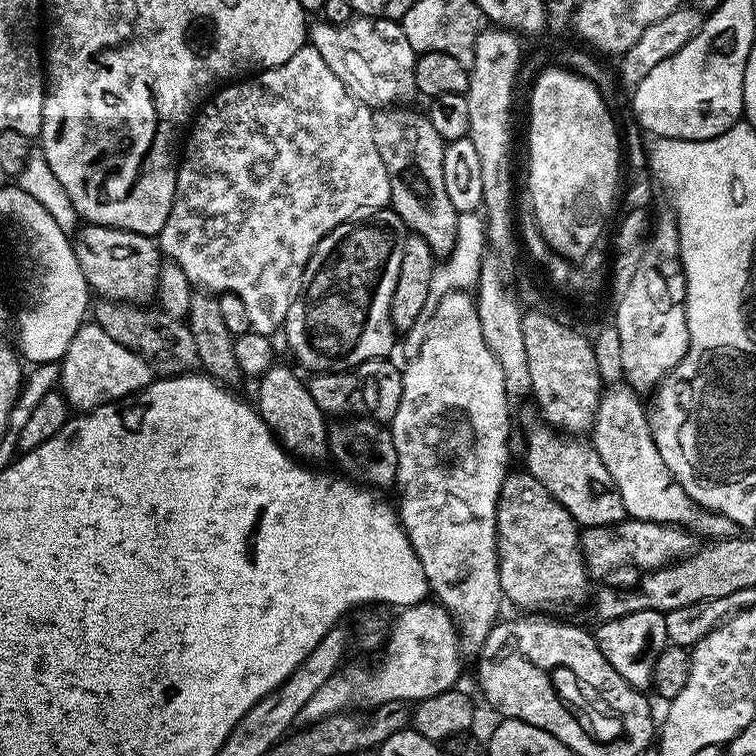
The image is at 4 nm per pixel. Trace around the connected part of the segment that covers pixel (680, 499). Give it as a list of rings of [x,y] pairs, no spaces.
[[[626,384],[607,387],[601,395],[592,431],[593,448],[618,487],[625,515],[629,519],[684,527],[693,535],[706,536],[704,538],[708,540],[735,537],[740,530],[738,524],[720,513],[694,504],[684,488],[673,479],[658,453],[649,413],[646,414],[638,399],[635,389]]]

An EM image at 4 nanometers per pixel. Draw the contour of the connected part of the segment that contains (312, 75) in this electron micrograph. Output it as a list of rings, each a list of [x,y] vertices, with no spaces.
[[[305,46],[286,62],[277,68],[271,68],[265,72],[255,73],[254,78],[244,78],[239,82],[233,82],[221,87],[215,93],[216,96],[207,101],[199,109],[194,123],[191,125],[192,133],[188,136],[188,145],[183,145],[182,159],[176,169],[176,193],[170,214],[162,226],[158,237],[158,247],[171,263],[182,268],[182,274],[193,286],[199,286],[213,294],[238,294],[250,314],[252,331],[267,336],[275,337],[284,327],[284,319],[294,302],[294,298],[300,293],[300,284],[304,280],[304,271],[322,238],[330,234],[343,224],[351,224],[353,220],[371,217],[391,205],[390,178],[386,174],[386,166],[382,162],[382,154],[378,154],[378,146],[374,146],[374,122],[372,121],[373,109],[355,100],[342,86],[342,78],[326,66],[322,54],[311,46]]]

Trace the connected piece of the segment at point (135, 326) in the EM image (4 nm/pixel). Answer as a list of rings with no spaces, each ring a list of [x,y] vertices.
[[[100,298],[95,301],[90,316],[94,323],[106,330],[106,334],[110,334],[110,338],[114,338],[114,342],[122,342],[122,346],[137,352],[157,377],[183,376],[195,373],[200,368],[194,334],[190,334],[187,323],[179,316],[166,314],[158,306]]]

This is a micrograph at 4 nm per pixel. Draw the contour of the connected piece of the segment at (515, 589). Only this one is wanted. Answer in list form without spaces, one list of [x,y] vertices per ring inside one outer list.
[[[527,470],[511,471],[504,477],[502,490],[499,492],[498,514],[496,515],[496,552],[499,554],[499,584],[502,586],[504,597],[508,602],[522,608],[546,608],[548,606],[562,606],[568,602],[582,604],[592,594],[592,580],[585,566],[584,555],[580,546],[580,528],[573,516],[563,507],[548,490]]]

